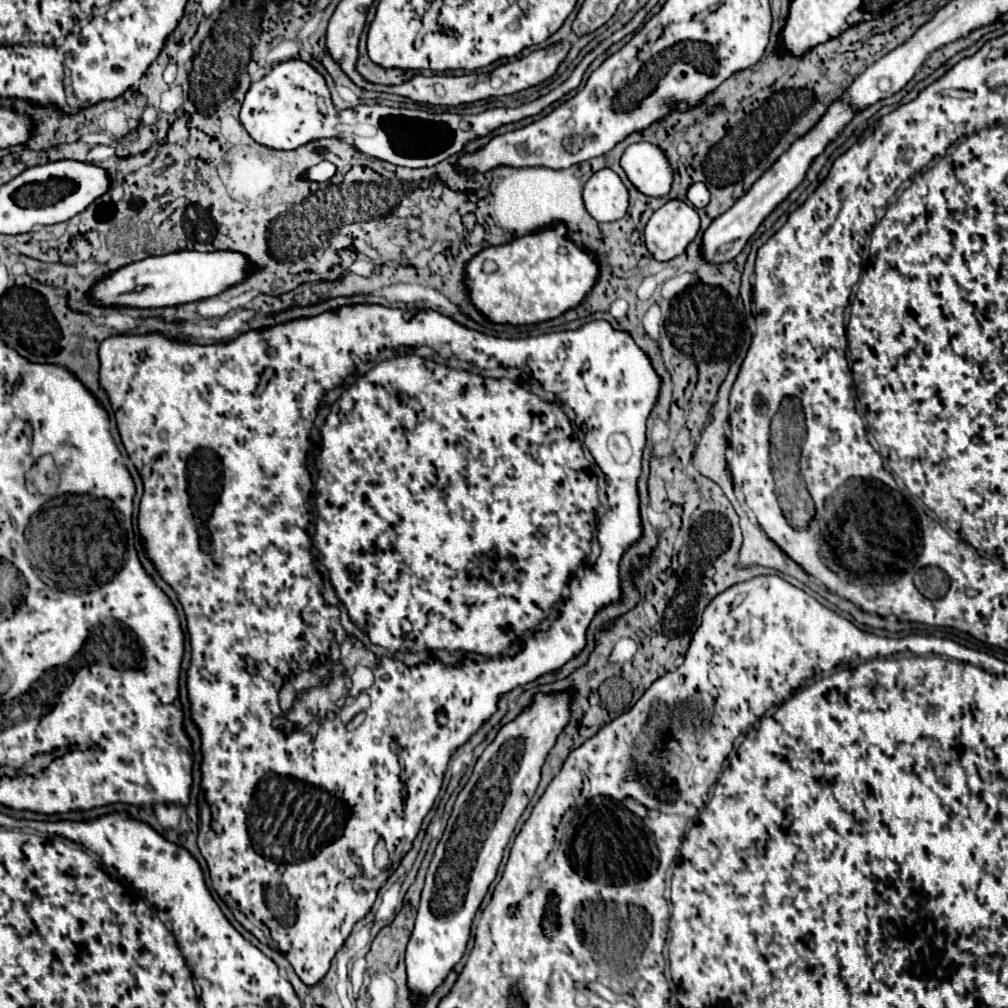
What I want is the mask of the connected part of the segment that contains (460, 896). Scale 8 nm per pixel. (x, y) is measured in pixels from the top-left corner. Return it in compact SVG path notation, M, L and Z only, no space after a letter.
M536 694L534 704L516 720L504 724L494 742L478 758L474 772L454 802L444 832L448 838L436 846L426 874L426 886L416 916L416 926L406 950L408 986L428 996L438 988L462 958L470 938L470 924L480 908L502 862L504 848L540 782L540 768L556 736L568 724L570 694Z

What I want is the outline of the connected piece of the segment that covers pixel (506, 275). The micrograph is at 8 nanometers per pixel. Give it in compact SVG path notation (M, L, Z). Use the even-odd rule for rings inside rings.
M564 222L546 226L508 244L484 248L466 264L466 284L468 292L472 292L472 302L498 324L536 324L558 318L582 304L598 282L598 276L600 264L596 254L576 246ZM484 260L494 260L498 270L484 274Z

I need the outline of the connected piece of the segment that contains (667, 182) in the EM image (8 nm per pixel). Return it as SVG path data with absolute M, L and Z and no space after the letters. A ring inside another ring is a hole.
M650 142L632 144L628 146L628 150L624 150L624 172L628 180L638 188L638 192L642 192L644 196L652 196L652 198L668 196L672 182L674 182L674 170L672 166L668 166L664 152L658 146L652 146Z

